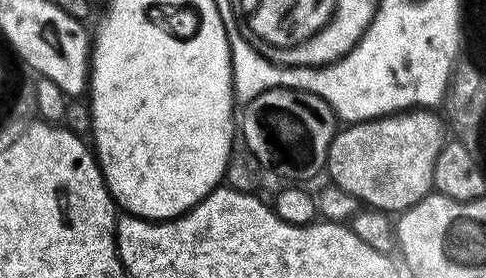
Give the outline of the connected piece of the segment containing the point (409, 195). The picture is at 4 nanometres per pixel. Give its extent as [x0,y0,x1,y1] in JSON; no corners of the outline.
[325,108,445,212]

